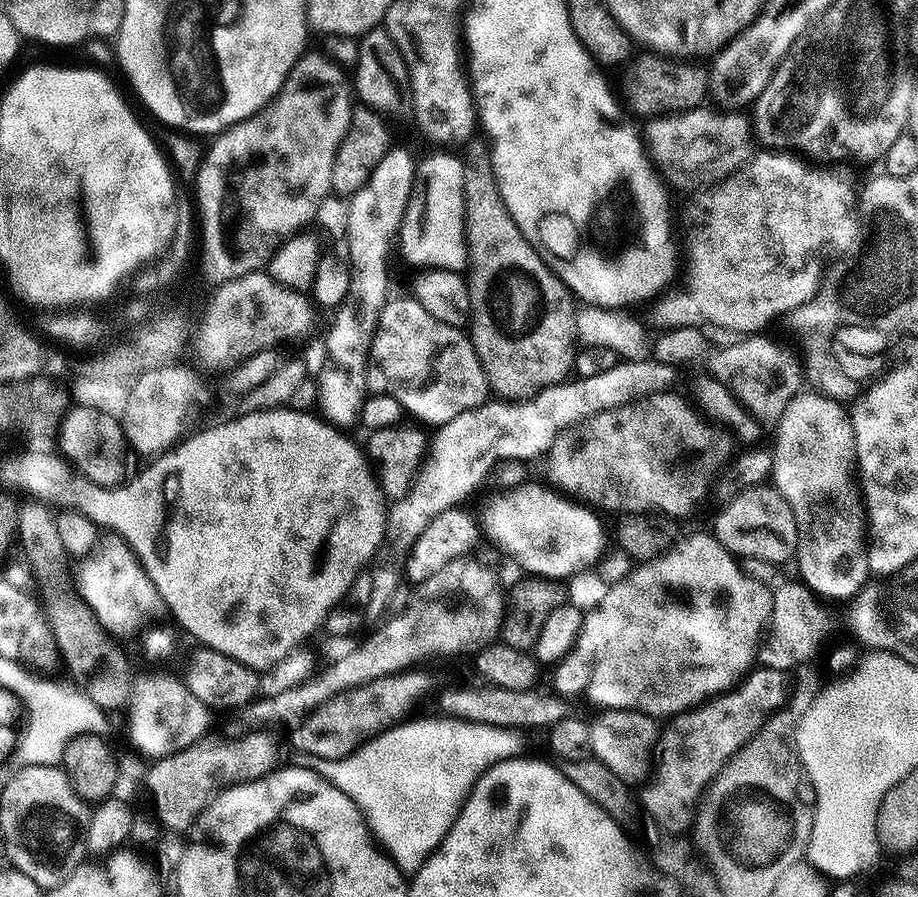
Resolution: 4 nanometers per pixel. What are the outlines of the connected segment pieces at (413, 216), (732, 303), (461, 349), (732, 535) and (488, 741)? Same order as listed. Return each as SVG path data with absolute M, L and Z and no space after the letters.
M436 152L419 163L416 181L398 233L398 252L416 270L441 268L463 273L469 267L464 228L464 162L459 155Z
M764 150L764 153L753 155L752 159L739 168L738 171L727 176L724 180L717 180L715 184L697 191L696 196L696 225L692 228L692 233L688 236L688 260L692 265L688 268L688 289L685 292L669 291L663 295L656 303L656 324L657 329L667 330L670 328L694 328L713 324L716 328L725 328L732 334L756 334L771 322L775 316L787 317L798 306L802 306L810 298L816 296L816 291L820 288L820 282L824 279L826 263L824 256L831 252L844 254L848 247L856 240L856 235L861 235L862 224L858 219L858 192L852 189L852 184L844 176L839 176L836 172L831 172L828 168L815 168L815 163L803 164L799 155L788 150Z
M414 298L389 299L380 311L380 321L368 348L367 391L372 394L381 392L394 398L407 415L408 412L412 415L409 417L431 426L450 422L450 418L458 418L458 414L477 408L490 396L488 379L482 370L482 362L478 362L478 354L469 333L454 326L446 326L446 322L438 322L438 318L434 318L434 314L426 314L424 307Z
M774 486L742 488L737 496L716 516L714 535L724 549L736 558L762 558L777 566L791 561L796 554L798 526L794 522L794 510L782 498Z
M451 718L439 719L397 723L387 732L364 741L349 756L340 760L323 760L303 754L297 755L297 760L294 760L295 767L313 768L319 776L338 786L338 790L345 792L358 805L375 839L405 874L415 874L431 858L442 838L446 838L450 826L454 826L465 798L471 794L478 778L498 762L517 759L523 753L520 752L524 748L524 740L520 737L523 735L517 729Z

